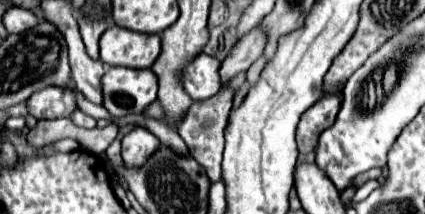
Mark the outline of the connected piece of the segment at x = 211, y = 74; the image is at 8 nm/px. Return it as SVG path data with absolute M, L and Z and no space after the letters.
M200 53L196 59L192 59L182 73L182 83L186 93L194 101L202 101L206 97L216 95L220 91L218 69L220 61L206 53Z

